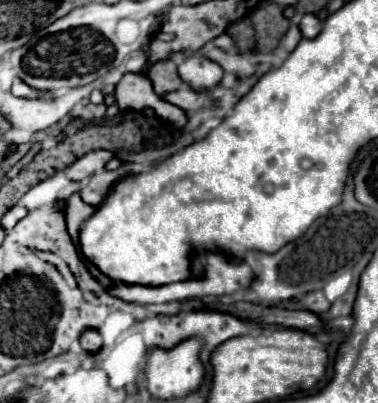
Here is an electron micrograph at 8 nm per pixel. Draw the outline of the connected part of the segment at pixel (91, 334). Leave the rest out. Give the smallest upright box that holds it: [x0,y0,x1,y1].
[80,329,102,353]

